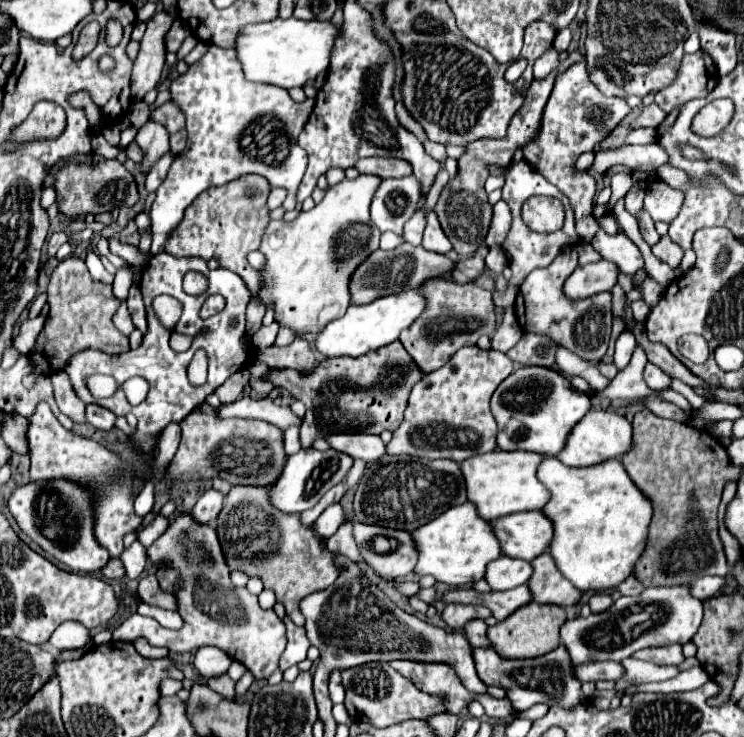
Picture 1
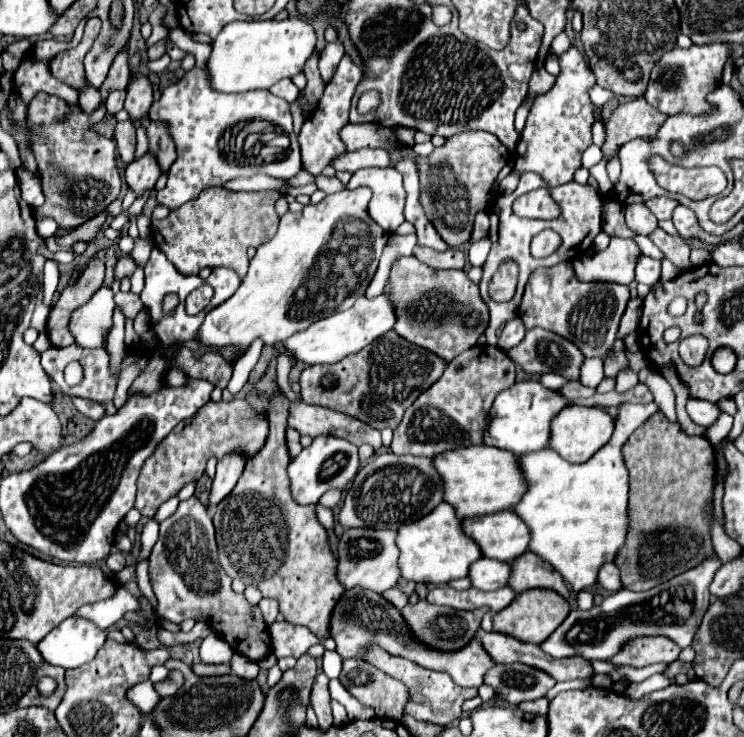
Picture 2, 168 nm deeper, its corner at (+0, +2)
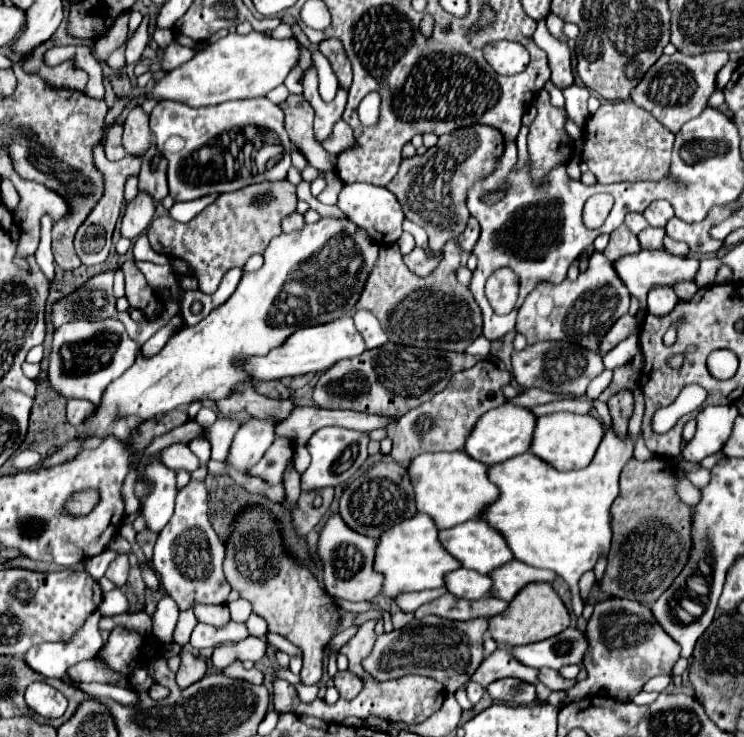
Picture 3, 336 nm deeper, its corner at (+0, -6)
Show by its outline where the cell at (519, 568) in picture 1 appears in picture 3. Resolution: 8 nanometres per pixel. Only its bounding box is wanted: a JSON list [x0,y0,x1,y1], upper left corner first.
[446,568,492,600]

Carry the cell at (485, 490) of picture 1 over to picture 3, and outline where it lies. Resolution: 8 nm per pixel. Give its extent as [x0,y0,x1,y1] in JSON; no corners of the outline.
[408,450,500,530]

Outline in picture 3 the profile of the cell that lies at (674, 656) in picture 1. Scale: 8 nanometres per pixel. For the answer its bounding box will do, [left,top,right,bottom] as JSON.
[546,598,680,706]

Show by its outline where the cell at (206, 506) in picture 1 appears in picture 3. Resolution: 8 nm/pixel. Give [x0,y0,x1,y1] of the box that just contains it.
[226,418,276,474]

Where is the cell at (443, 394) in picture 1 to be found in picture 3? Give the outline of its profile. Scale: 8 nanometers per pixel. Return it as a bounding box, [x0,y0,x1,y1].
[390,360,512,464]

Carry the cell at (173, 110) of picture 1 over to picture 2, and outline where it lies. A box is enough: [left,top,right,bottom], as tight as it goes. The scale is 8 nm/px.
[146,122,176,172]

